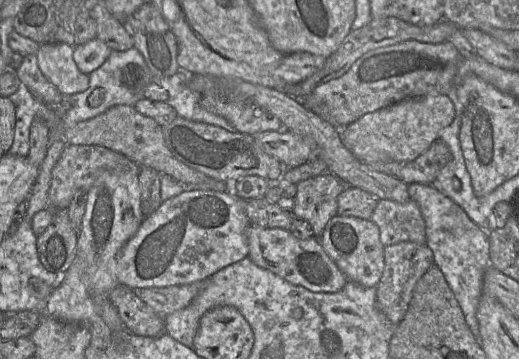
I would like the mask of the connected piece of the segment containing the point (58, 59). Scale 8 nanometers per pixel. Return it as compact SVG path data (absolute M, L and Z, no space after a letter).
M49 43L40 45L36 53L39 69L63 96L89 87L89 74L80 72L73 51L74 47L66 43Z

